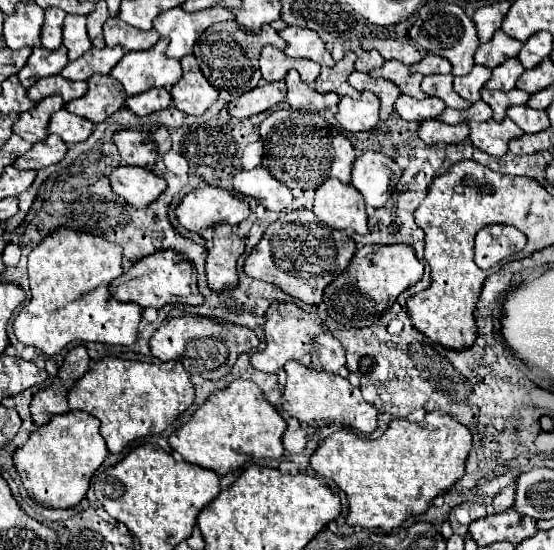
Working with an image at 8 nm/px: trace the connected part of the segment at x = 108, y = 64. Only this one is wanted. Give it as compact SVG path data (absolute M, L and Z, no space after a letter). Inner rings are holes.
M92 47L80 59L70 61L62 69L62 77L70 79L70 81L86 81L94 73L108 75L122 57L124 57L124 49L122 47L102 47L102 49Z

